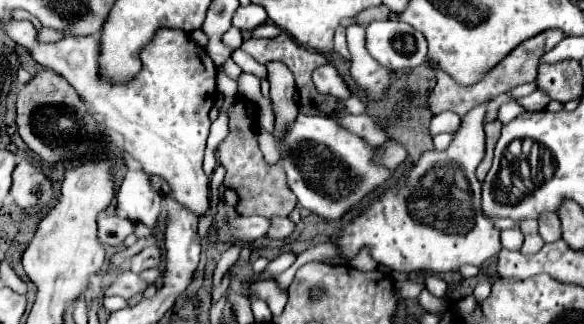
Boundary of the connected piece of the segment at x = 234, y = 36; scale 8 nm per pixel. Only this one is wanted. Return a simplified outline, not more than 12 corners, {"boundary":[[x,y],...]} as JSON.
{"boundary":[[236,27],[222,35],[222,43],[236,51],[242,45],[242,35]]}

